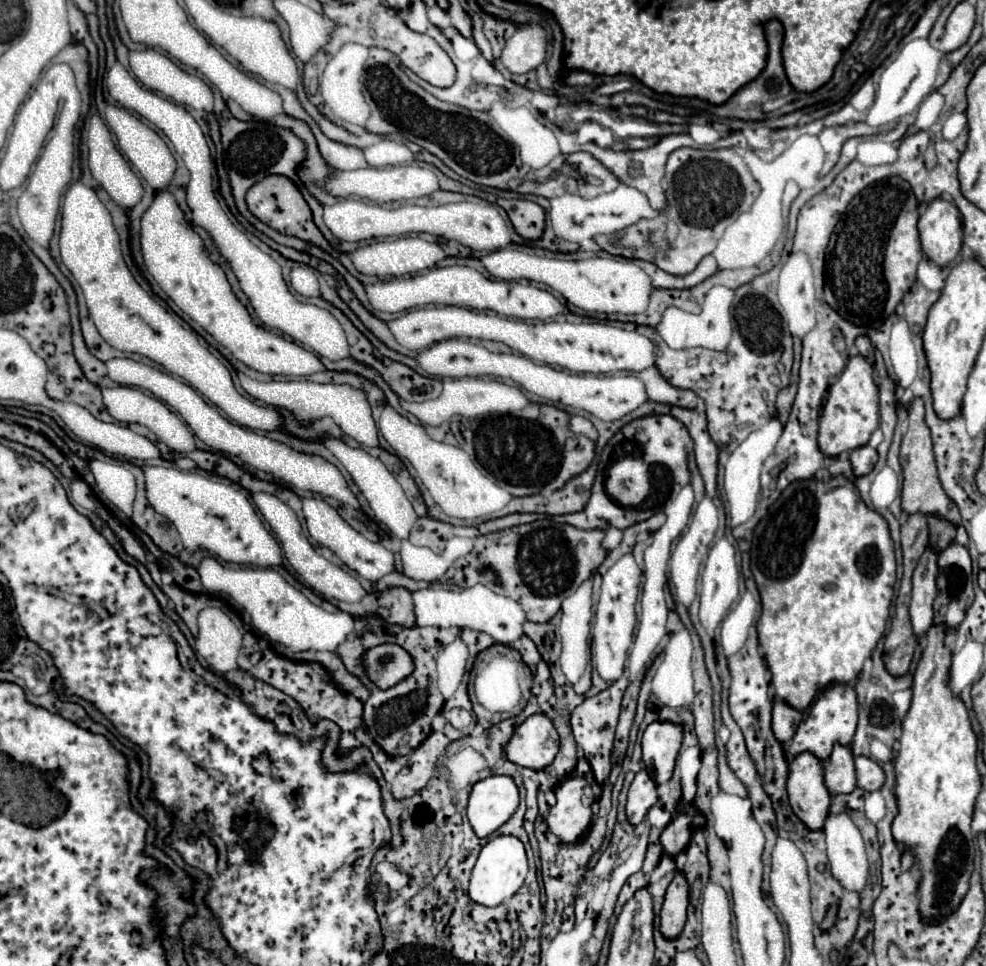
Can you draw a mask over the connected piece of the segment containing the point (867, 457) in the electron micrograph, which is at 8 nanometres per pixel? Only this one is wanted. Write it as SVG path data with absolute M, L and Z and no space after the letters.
M861 446L857 450L851 452L851 468L855 476L865 476L873 470L875 462L877 462L877 450L871 446Z

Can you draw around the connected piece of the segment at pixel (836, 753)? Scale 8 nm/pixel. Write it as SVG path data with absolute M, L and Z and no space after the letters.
M835 746L823 768L825 786L831 796L851 794L855 790L855 758L849 746Z

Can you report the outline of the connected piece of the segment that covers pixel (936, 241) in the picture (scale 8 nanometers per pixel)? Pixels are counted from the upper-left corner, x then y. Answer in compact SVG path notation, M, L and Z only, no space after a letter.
M941 198L929 202L919 218L919 236L925 256L945 268L961 252L961 212L953 202Z

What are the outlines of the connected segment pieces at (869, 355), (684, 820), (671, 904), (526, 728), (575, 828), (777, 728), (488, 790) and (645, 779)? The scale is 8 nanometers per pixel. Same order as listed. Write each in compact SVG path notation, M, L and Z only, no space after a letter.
M861 336L861 338L857 338L857 340L855 340L855 350L857 350L857 354L859 354L859 356L867 358L869 362L873 360L875 348L873 348L873 344L871 344L871 342L869 342L865 336Z
M679 814L661 834L661 846L669 854L669 858L675 858L685 846L689 844L691 838L691 816Z
M677 872L673 882L667 888L663 910L661 910L661 934L667 940L673 940L681 934L681 928L685 926L687 904L689 904L687 882L685 882L683 874Z
M545 714L529 716L507 744L507 758L523 768L543 770L559 752L559 736Z
M569 778L555 790L555 796L557 804L549 810L545 822L559 842L573 844L591 822L591 786L585 778Z
M775 702L773 706L773 734L775 738L785 744L793 738L793 732L797 730L797 724L801 722L801 712L797 712L795 708L789 708L785 702Z
M489 776L477 782L469 794L469 822L479 838L487 838L503 826L519 806L519 790L509 776Z
M645 768L641 772L637 772L633 784L629 786L629 794L627 794L627 820L631 822L631 826L637 826L643 822L647 810L657 802L657 786L653 784L651 776L645 772Z

